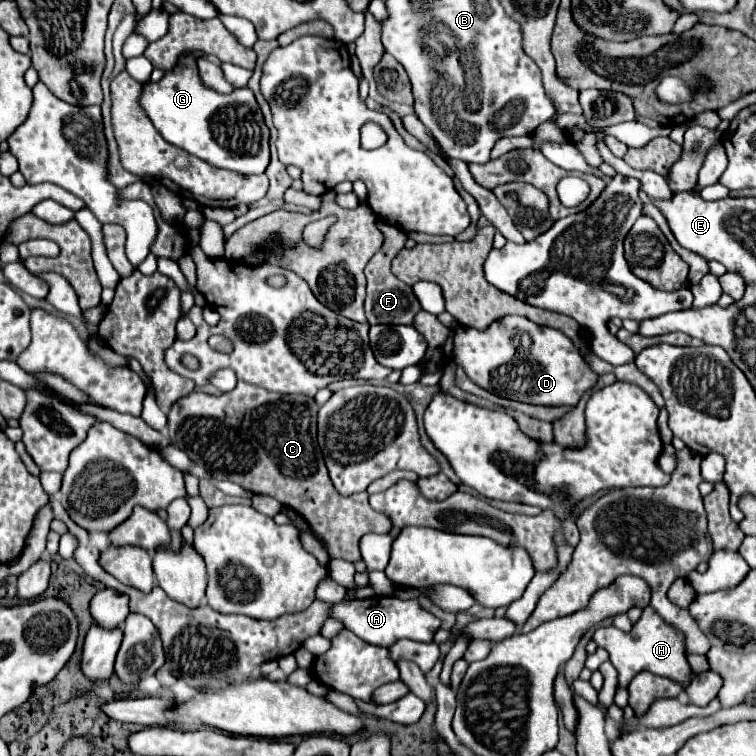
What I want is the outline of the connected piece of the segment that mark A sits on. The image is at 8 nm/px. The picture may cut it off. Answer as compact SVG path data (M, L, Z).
M371 597L371 599L351 599L341 601L333 607L331 617L343 621L345 629L353 631L357 637L361 637L367 643L379 645L379 647L391 647L399 639L411 639L411 641L425 641L429 643L433 639L433 633L439 629L441 621L425 611L417 599L399 599L399 597Z

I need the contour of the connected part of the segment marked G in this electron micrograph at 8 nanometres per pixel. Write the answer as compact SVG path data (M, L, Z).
M183 53L177 59L177 67L171 71L165 71L161 81L147 83L145 91L141 95L141 107L145 109L147 117L155 125L155 129L161 133L165 141L169 141L175 147L183 147L187 153L215 165L221 169L229 169L243 175L261 175L265 173L269 165L269 129L263 121L263 113L257 105L257 99L249 87L233 89L233 93L223 95L215 89L207 87L197 69L197 59L193 53Z

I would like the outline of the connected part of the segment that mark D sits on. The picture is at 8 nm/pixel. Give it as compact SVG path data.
M517 315L503 317L485 331L459 325L453 339L453 361L463 367L469 379L507 399L533 405L577 405L581 395L597 381L597 373L589 369L567 335Z

